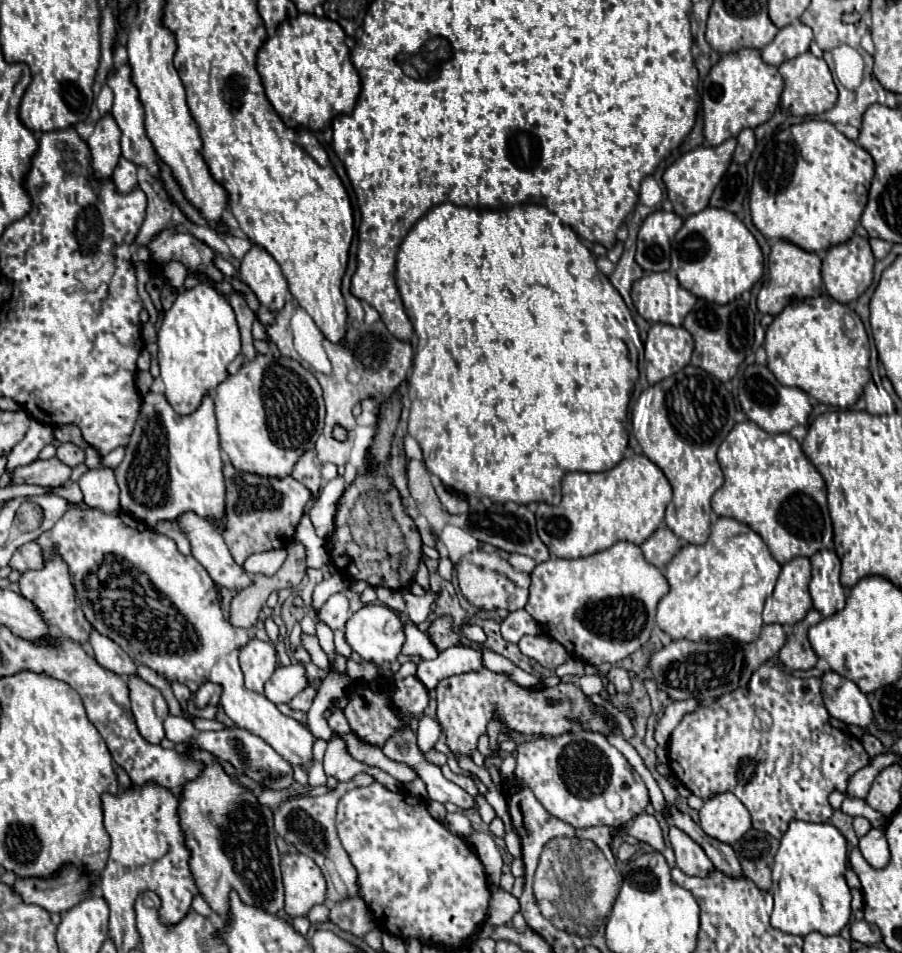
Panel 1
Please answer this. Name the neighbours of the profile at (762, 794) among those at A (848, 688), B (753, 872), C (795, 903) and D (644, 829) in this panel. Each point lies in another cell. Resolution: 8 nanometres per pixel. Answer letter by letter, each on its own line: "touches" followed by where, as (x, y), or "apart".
A: touches (822, 698)
B: touches (766, 832)
C: touches (801, 820)
D: apart

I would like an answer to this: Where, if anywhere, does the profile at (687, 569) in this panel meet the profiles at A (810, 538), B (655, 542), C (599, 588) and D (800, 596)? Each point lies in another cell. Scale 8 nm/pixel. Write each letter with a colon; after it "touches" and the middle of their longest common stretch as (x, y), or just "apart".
A: touches (755, 532)
B: touches (673, 557)
C: touches (662, 596)
D: touches (769, 595)

